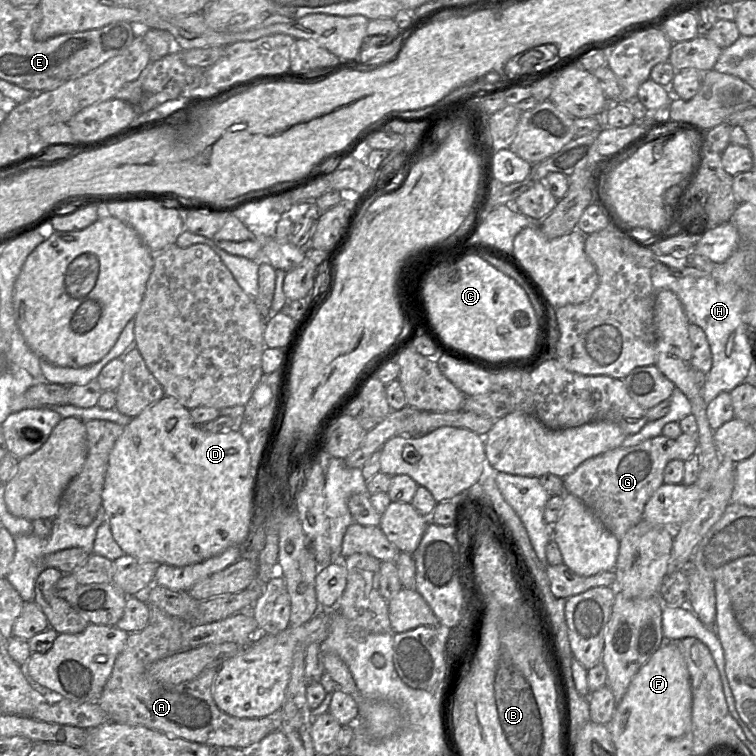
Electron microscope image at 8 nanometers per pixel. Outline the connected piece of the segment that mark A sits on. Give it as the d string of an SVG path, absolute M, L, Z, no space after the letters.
M147 604L147 605L149 606L149 612L150 612L148 625L141 631L129 633L125 646L117 656L116 661L114 663L114 667L112 669L112 673L102 690L100 697L98 698L98 704L107 713L110 721L114 721L116 723L121 723L121 724L133 725L133 726L144 726L149 729L160 731L171 738L182 738L191 742L206 744L216 748L233 747L233 748L243 749L245 751L251 750L269 733L275 730L280 730L279 712L277 715L268 715L262 718L236 718L224 713L218 708L218 706L213 700L212 685L219 668L205 668L195 679L180 684L165 683L151 677L148 674L148 666L160 659L166 658L181 651L185 651L186 649L182 649L182 634L184 633L185 630L188 629L188 624L199 624L199 623L187 623L178 617L173 617L168 615L167 613L163 612L153 604Z

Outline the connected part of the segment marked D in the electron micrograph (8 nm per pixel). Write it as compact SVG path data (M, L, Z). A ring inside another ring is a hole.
M171 396L147 406L139 415L124 426L123 433L116 441L108 460L107 471L102 491L102 507L106 513L105 522L109 523L111 533L125 554L142 561L153 561L176 567L187 566L205 561L227 548L244 543L248 535L254 535L263 526L262 480L259 464L252 466L252 459L246 439L238 429L229 429L217 433L206 432L195 424L190 410Z

